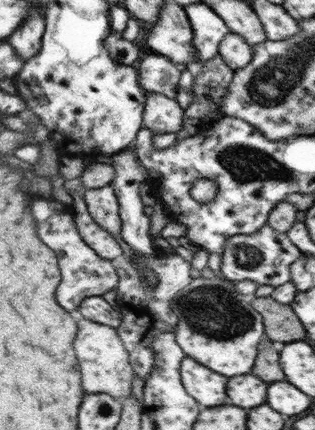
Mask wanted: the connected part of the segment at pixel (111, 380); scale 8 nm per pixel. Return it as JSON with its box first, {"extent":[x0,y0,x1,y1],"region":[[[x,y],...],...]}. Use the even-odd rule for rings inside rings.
{"extent":[75,316,135,400],"region":[[[82,316],[79,317],[77,324],[79,324],[79,332],[75,338],[75,352],[77,358],[81,360],[79,366],[85,394],[105,393],[115,399],[124,400],[126,396],[131,395],[131,381],[135,372],[116,329],[87,320]]]}

